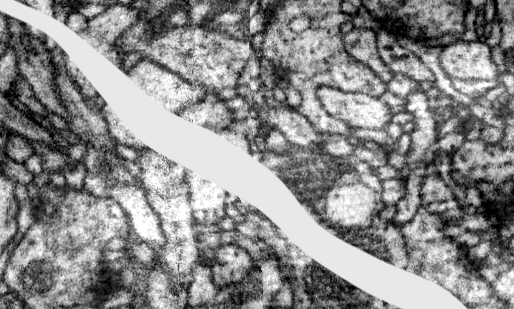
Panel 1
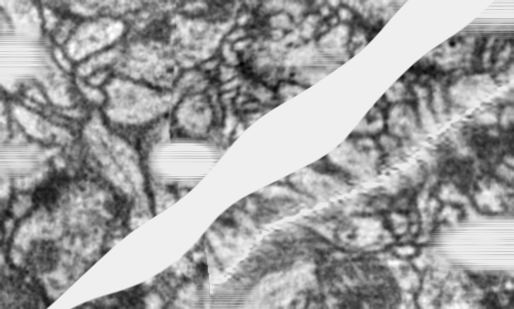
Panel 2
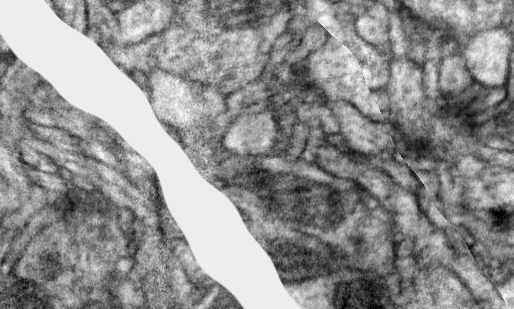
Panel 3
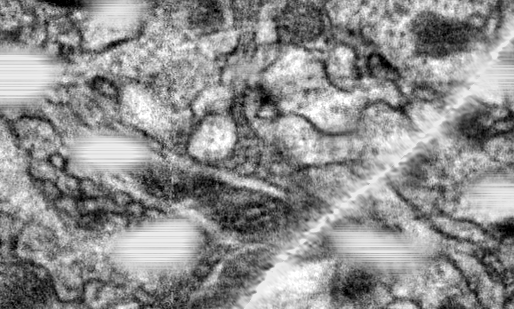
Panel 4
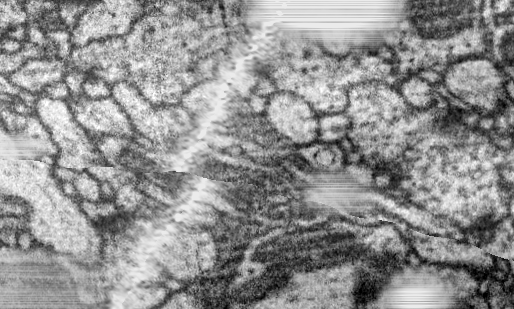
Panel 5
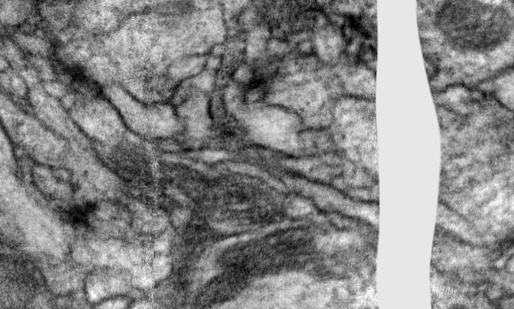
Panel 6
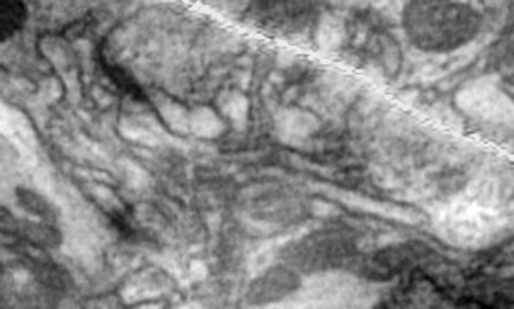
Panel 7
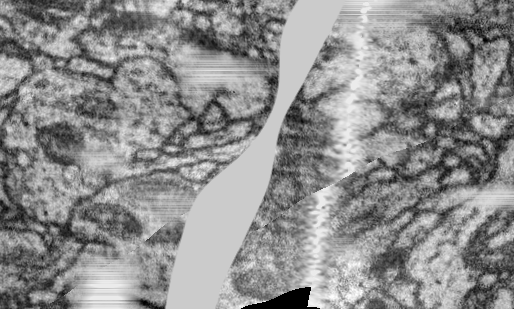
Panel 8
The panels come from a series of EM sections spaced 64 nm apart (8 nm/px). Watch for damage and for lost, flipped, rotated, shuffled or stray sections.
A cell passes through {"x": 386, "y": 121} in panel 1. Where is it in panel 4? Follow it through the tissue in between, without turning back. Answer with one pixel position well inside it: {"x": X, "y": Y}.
{"x": 311, "y": 149}

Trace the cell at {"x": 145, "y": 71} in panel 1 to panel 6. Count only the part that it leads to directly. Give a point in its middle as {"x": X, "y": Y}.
{"x": 161, "y": 122}

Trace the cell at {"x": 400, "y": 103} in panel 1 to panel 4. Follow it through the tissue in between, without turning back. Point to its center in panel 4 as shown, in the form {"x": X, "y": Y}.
{"x": 348, "y": 147}

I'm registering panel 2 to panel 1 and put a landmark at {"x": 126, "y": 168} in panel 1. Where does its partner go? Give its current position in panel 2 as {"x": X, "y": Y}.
{"x": 118, "y": 146}

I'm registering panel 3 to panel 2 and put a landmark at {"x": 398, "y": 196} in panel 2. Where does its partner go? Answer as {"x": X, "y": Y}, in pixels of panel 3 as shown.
{"x": 403, "y": 196}

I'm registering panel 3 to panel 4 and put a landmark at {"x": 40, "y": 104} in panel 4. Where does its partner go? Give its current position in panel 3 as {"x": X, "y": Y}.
{"x": 36, "y": 128}

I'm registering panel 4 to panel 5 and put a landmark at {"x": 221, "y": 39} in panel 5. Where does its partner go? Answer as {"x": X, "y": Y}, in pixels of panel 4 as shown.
{"x": 229, "y": 42}

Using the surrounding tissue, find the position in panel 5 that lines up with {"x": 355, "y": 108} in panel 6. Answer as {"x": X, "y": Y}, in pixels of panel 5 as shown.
{"x": 364, "y": 95}

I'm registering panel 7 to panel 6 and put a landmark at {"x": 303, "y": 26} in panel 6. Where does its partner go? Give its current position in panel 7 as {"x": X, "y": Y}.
{"x": 307, "y": 22}

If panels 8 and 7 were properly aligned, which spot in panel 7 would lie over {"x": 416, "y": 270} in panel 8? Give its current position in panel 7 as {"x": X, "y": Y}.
{"x": 112, "y": 245}

